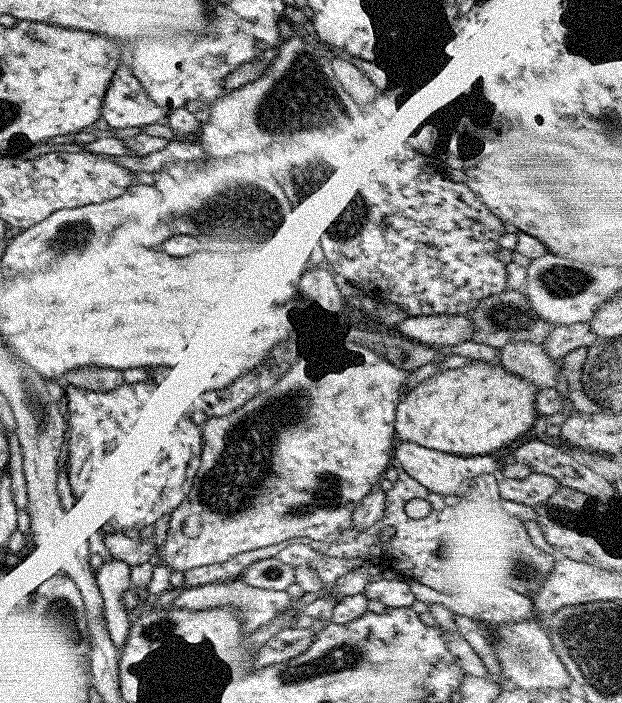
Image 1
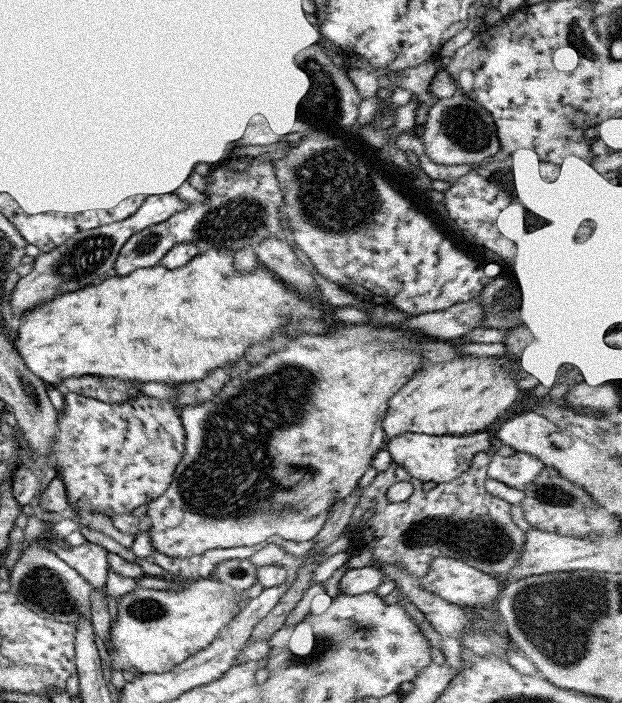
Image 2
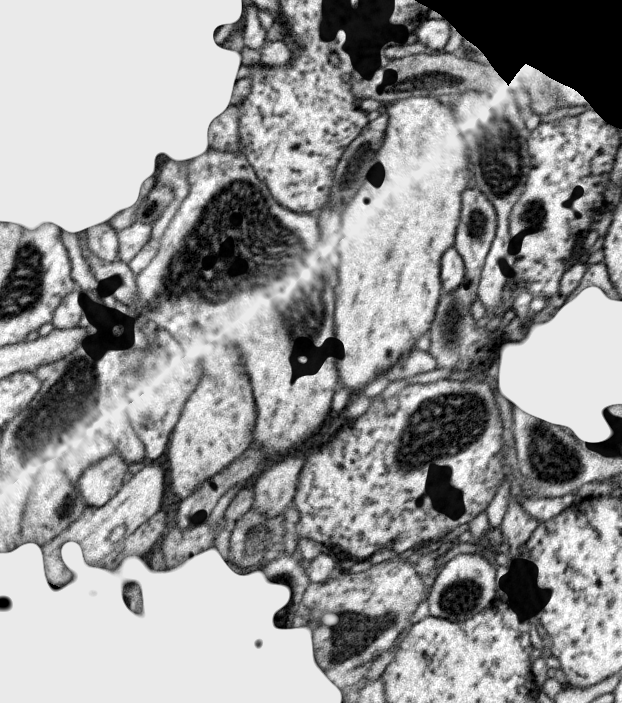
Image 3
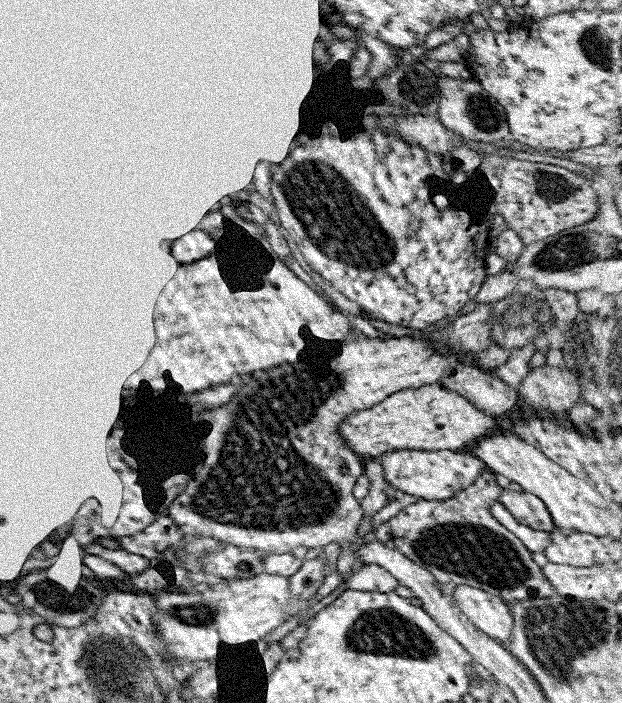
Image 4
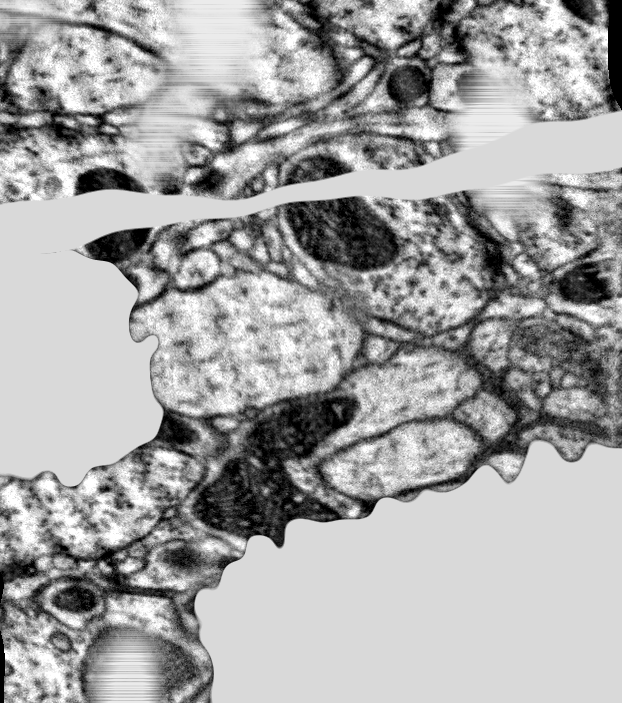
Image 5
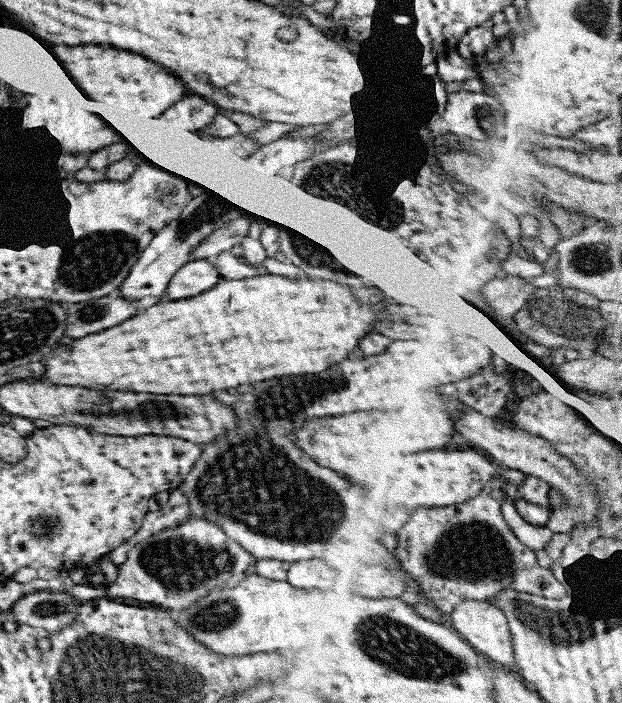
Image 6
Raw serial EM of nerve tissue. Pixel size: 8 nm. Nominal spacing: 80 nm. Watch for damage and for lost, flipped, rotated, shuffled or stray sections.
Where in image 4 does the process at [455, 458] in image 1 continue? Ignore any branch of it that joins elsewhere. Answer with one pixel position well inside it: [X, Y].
[426, 475]

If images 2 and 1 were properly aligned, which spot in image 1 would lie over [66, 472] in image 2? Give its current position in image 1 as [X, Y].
[68, 479]

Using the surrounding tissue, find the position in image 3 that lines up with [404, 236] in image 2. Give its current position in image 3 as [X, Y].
[388, 471]

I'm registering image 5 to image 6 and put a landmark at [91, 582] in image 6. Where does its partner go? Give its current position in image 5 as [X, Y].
[109, 574]

